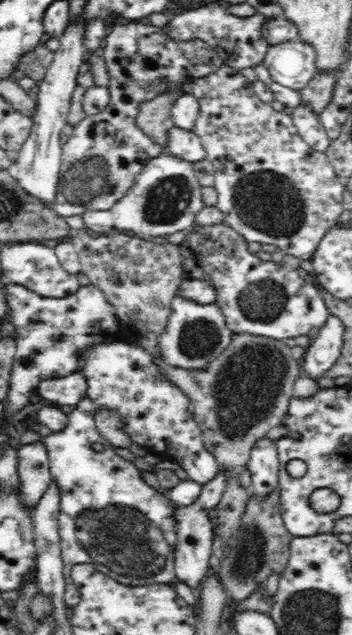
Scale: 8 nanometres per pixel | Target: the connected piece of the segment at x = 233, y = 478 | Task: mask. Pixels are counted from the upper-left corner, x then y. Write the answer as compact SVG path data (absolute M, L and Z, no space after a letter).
M231 335L230 345L216 359L208 362L203 370L196 372L188 369L170 368L170 364L166 363L162 357L153 357L154 363L160 366L169 377L172 377L172 382L180 390L185 393L185 396L192 401L197 419L200 426L202 438L205 444L205 449L216 457L221 469L229 470L227 475L229 478L226 482L224 493L218 507L220 532L226 538L226 548L232 547L233 533L237 530L240 517L244 513L246 501L250 495L249 489L242 488L238 482L238 477L242 475L242 469L247 467L252 449L259 440L266 437L267 433L283 423L284 415L286 415L291 405L291 399L294 395L294 386L296 381L301 377L300 364L295 362L291 357L290 348L283 340L268 341L269 337L252 336L252 335Z

